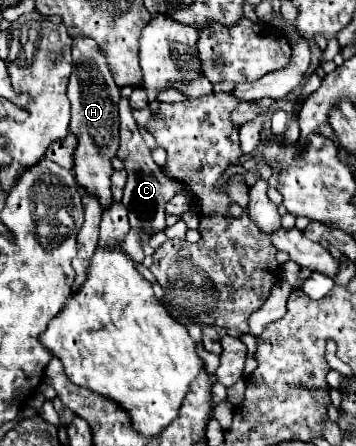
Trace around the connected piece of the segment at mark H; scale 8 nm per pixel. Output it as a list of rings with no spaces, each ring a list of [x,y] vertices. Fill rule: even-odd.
[[[88,37],[74,39],[72,47],[74,69],[68,83],[68,99],[70,99],[70,133],[78,137],[78,149],[74,153],[74,175],[78,183],[92,195],[100,199],[100,205],[106,209],[112,203],[110,191],[110,175],[112,165],[110,159],[118,149],[118,101],[120,89],[116,87],[106,57],[98,51],[96,41]]]

